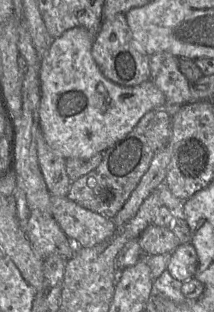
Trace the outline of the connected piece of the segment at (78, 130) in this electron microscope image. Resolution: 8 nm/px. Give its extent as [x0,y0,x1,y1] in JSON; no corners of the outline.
[39,27,165,160]

